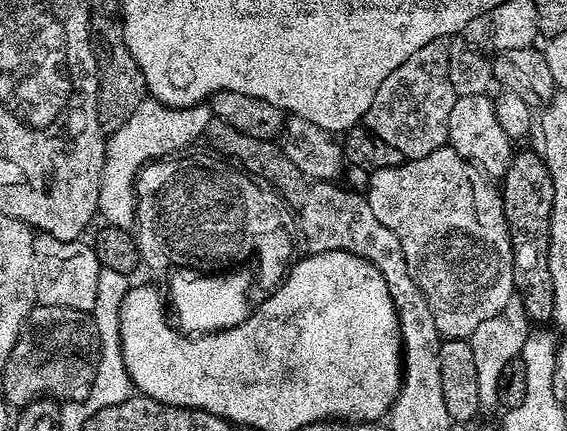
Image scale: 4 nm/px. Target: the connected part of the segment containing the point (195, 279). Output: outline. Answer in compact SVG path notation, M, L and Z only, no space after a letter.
M195 268L175 269L172 281L168 284L168 292L172 295L170 308L176 311L175 323L179 325L185 333L204 334L209 332L215 334L224 332L228 328L238 326L247 318L250 311L248 304L248 276L244 270L228 270L225 276L220 274L209 274L204 270Z

